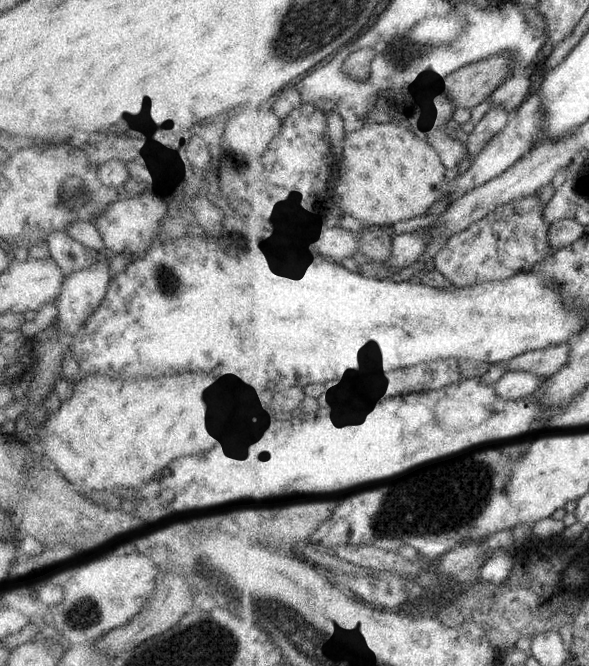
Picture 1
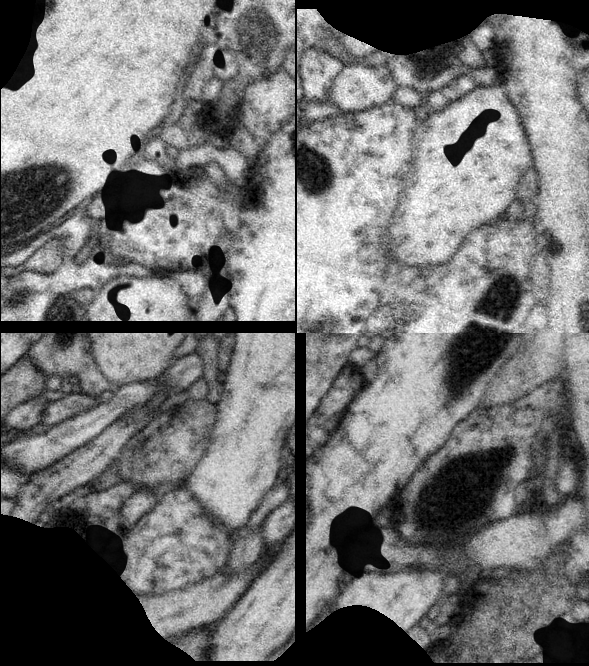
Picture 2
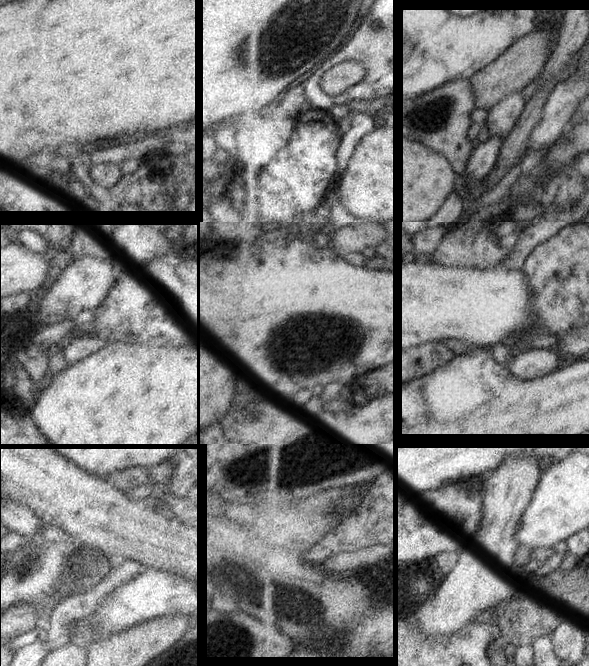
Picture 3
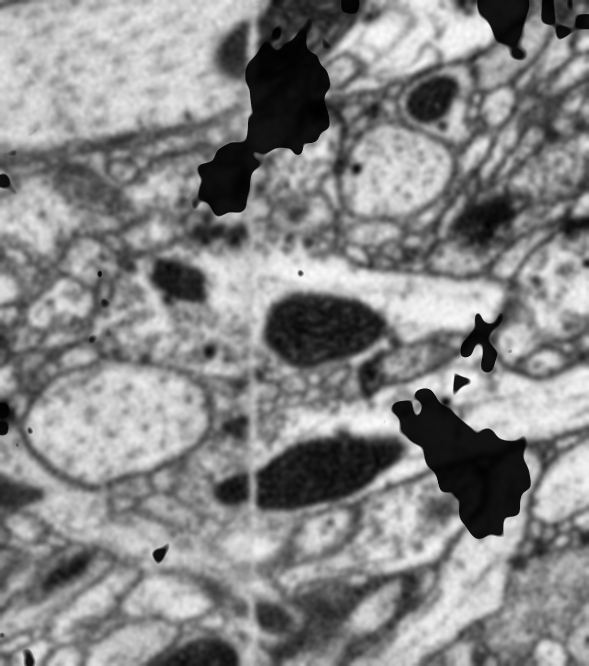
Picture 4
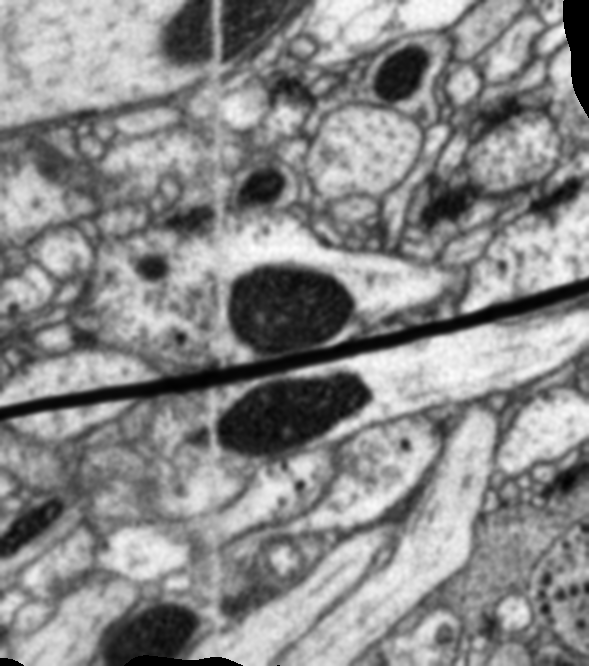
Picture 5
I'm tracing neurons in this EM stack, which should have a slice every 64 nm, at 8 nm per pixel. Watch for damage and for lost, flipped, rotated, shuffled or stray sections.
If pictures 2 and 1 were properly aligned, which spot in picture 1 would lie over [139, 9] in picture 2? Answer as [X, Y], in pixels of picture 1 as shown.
[92, 70]

